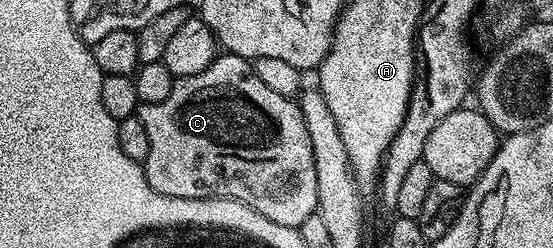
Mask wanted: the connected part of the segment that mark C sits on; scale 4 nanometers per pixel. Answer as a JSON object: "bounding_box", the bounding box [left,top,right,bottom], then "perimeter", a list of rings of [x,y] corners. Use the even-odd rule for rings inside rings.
{"bounding_box":[137,52,319,229],"perimeter":[[[224,52],[216,56],[215,61],[205,71],[197,75],[180,77],[173,83],[173,91],[169,91],[169,99],[162,103],[140,105],[137,116],[141,123],[145,123],[145,131],[149,135],[149,155],[145,162],[147,182],[153,191],[166,197],[180,197],[181,199],[205,199],[206,197],[228,197],[234,201],[245,203],[253,207],[265,219],[273,219],[273,223],[281,223],[281,227],[298,229],[309,215],[317,212],[319,200],[317,199],[317,171],[313,163],[313,147],[309,143],[309,131],[305,127],[305,119],[301,115],[298,104],[285,95],[277,95],[261,79],[257,79],[254,64],[248,58],[238,57],[232,53]]]}

